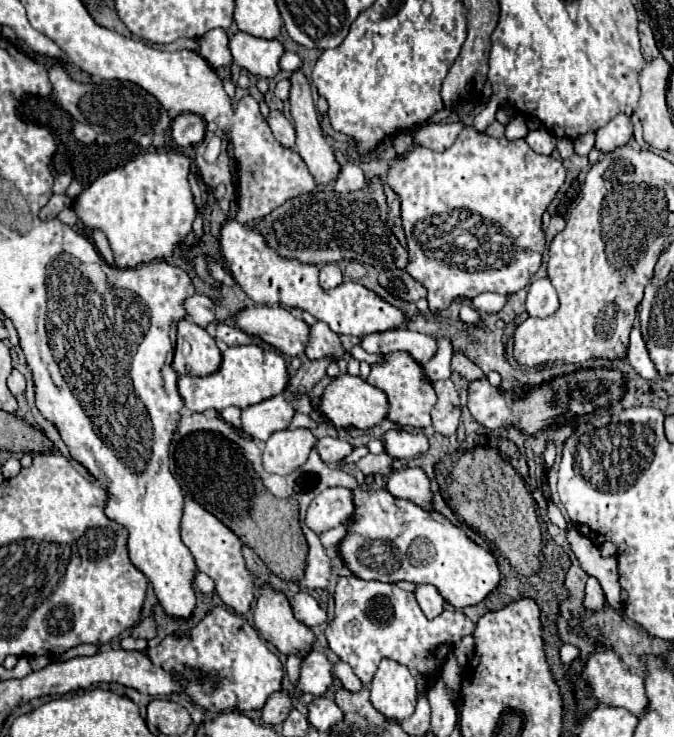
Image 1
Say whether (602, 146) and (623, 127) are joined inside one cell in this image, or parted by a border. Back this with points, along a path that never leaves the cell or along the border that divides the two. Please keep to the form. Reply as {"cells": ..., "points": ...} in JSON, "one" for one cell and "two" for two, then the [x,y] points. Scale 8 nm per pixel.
{"cells":"one","points":[[613,137]]}

